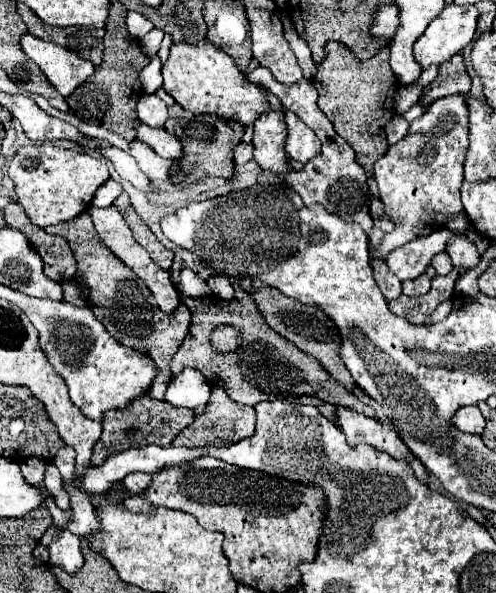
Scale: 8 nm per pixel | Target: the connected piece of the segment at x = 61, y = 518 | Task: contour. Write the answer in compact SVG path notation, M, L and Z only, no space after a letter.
M52 497L46 498L44 501L44 505L48 508L52 516L53 524L58 526L58 528L60 529L64 529L66 522L70 520L70 510L65 512L58 508Z

